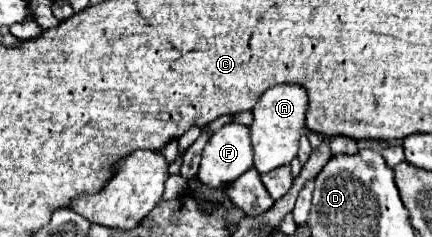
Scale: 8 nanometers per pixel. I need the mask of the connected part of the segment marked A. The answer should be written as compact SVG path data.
M279 84L265 90L255 104L253 122L249 124L251 144L253 144L253 168L259 174L271 172L279 166L289 164L297 156L299 136L305 134L305 112L307 112L307 92L297 84Z

